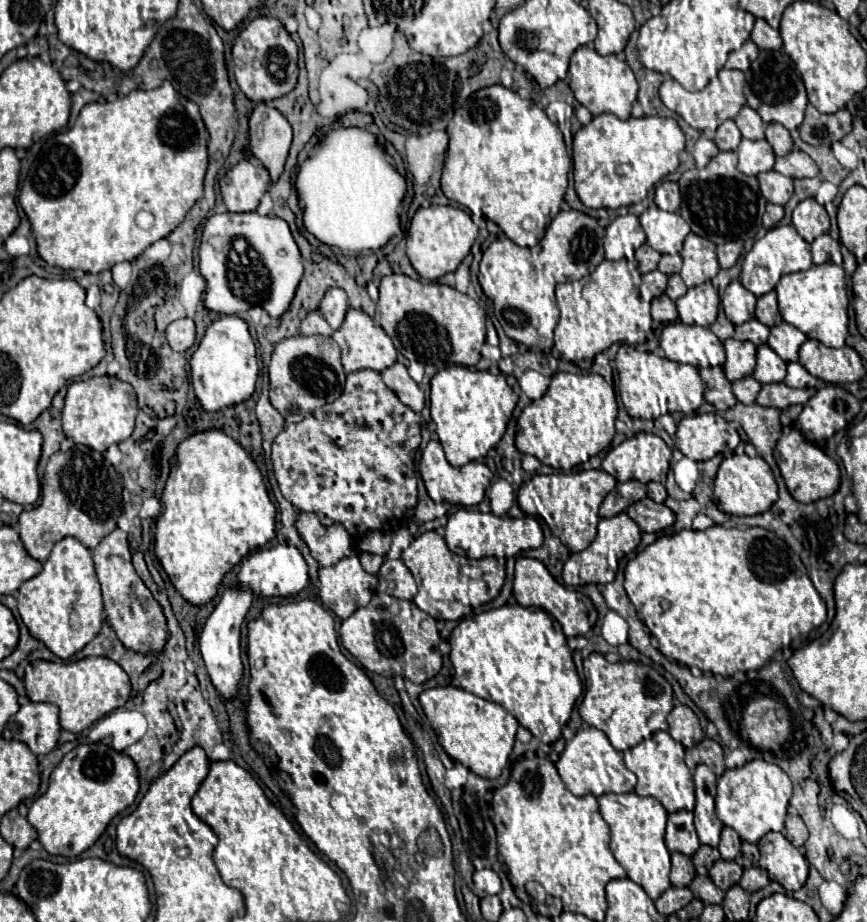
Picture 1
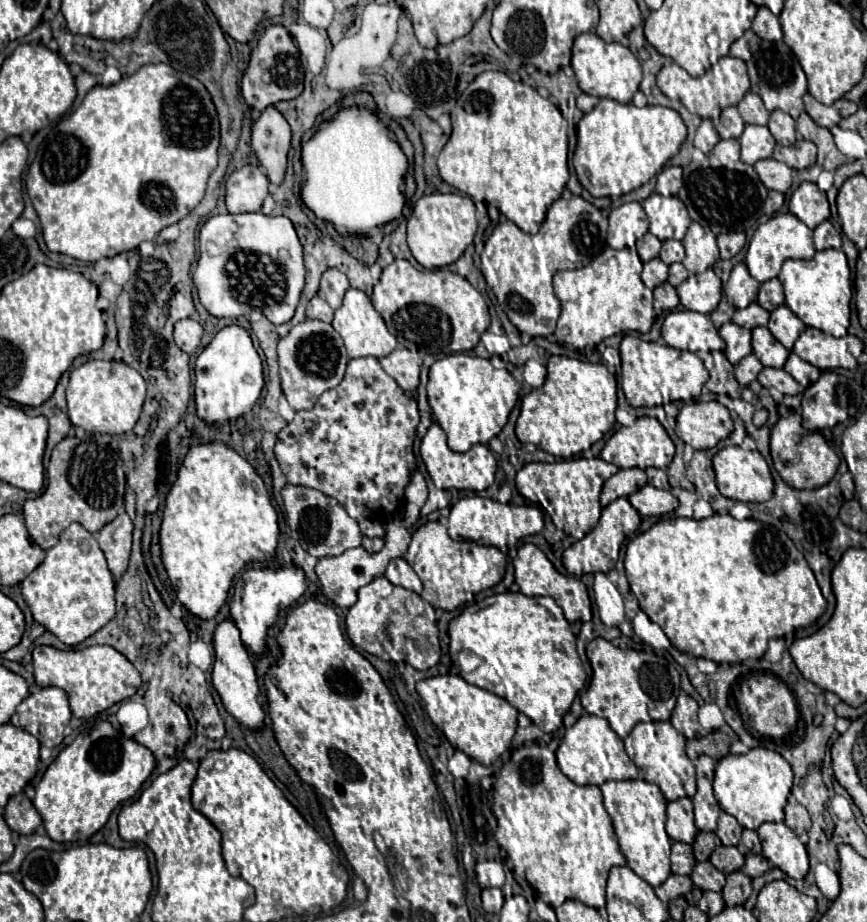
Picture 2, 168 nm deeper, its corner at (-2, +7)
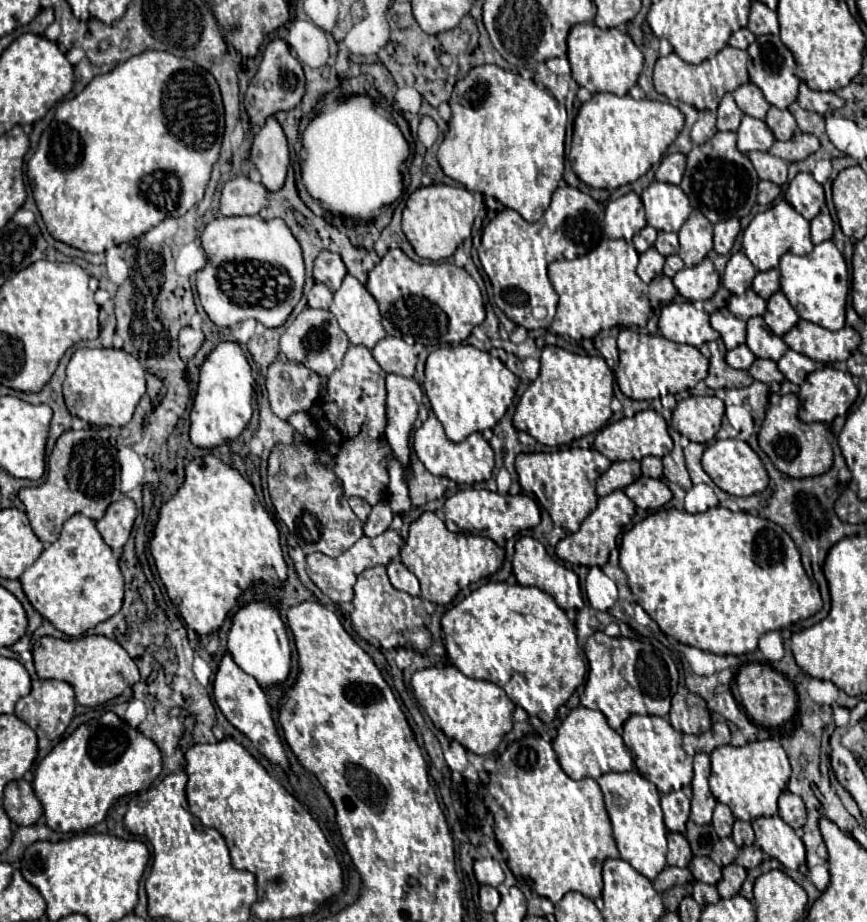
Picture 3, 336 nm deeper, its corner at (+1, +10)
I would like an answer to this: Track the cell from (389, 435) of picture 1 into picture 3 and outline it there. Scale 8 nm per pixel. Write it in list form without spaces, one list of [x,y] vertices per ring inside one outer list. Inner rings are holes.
[[[349,346],[343,366],[337,368],[323,390],[319,390],[317,402],[307,410],[311,422],[317,424],[321,436],[317,440],[307,440],[303,434],[295,432],[295,444],[307,444],[317,460],[331,470],[343,486],[347,498],[361,498],[369,506],[389,498],[389,472],[381,464],[389,454],[391,446],[385,438],[387,426],[387,390],[385,390],[385,370],[375,362],[371,350],[365,346]]]

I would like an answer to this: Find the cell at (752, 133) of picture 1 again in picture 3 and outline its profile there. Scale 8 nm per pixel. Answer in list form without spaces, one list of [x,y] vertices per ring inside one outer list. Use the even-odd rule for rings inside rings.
[[[743,84],[733,92],[733,98],[737,102],[737,106],[743,110],[743,114],[765,120],[765,114],[769,110],[769,102],[765,100],[765,96],[761,94],[761,90],[757,86]]]

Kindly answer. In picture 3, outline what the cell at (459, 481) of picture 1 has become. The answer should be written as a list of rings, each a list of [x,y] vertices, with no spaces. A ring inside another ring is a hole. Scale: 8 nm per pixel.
[[[429,414],[429,418],[415,430],[413,436],[413,448],[419,456],[419,460],[425,464],[425,468],[431,474],[445,476],[457,484],[475,484],[475,482],[485,482],[491,478],[493,472],[493,450],[489,442],[477,432],[471,434],[467,440],[453,444],[447,440],[441,422],[437,420],[435,414]]]

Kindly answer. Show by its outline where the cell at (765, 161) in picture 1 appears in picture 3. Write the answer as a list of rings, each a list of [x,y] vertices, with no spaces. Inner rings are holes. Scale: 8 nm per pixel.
[[[743,116],[741,126],[737,130],[737,148],[739,148],[739,152],[749,154],[753,150],[769,150],[773,142],[775,142],[775,136],[763,120]]]

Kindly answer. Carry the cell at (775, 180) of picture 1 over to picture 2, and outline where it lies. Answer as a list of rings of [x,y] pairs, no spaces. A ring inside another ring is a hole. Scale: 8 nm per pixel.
[[[760,159],[754,163],[754,169],[768,189],[786,193],[792,185],[792,169],[786,163],[780,163],[776,159]]]

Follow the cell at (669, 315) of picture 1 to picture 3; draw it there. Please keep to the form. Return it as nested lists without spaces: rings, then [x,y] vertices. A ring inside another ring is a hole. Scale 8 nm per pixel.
[[[665,274],[653,278],[649,284],[649,300],[655,304],[667,304],[673,300],[675,294],[677,294],[677,290],[675,290],[671,278],[667,278]]]

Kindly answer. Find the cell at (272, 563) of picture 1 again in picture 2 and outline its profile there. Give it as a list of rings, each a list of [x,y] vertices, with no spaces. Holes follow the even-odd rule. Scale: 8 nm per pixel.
[[[282,567],[282,569],[250,569],[246,571],[234,587],[234,601],[230,605],[230,615],[234,625],[240,631],[242,645],[254,659],[262,659],[268,653],[266,635],[268,629],[278,623],[280,611],[296,603],[306,591],[304,571],[298,567]]]

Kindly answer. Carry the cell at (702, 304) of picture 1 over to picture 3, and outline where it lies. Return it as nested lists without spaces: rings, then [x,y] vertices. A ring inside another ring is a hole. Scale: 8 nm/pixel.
[[[705,258],[693,268],[683,268],[673,276],[673,284],[683,298],[687,298],[697,308],[703,308],[703,302],[709,300],[719,288],[719,274],[713,268],[713,262]]]

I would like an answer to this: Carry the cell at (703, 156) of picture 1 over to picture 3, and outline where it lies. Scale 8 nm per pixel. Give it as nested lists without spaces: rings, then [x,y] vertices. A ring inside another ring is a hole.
[[[709,110],[699,112],[699,120],[691,128],[691,140],[701,146],[701,144],[709,142],[715,132],[717,132],[717,128],[715,128],[715,112],[709,112]]]

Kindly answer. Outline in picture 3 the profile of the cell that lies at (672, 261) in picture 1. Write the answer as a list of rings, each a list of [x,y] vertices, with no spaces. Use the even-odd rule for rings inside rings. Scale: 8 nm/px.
[[[659,232],[655,248],[659,254],[663,256],[671,256],[671,254],[679,254],[679,240],[675,232]]]

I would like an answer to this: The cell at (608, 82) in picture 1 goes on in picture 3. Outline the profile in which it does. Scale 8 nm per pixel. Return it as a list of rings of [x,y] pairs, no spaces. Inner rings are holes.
[[[593,22],[577,24],[571,28],[567,38],[567,58],[571,62],[573,80],[579,86],[587,88],[591,94],[611,92],[617,96],[625,96],[637,84],[637,78],[643,68],[643,54],[633,44],[629,34],[617,28],[601,30]]]

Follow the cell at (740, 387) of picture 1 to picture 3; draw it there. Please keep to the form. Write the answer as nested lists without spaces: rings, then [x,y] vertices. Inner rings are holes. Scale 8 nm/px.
[[[737,346],[737,350],[727,352],[727,364],[737,370],[749,370],[749,366],[755,362],[753,352],[747,346]]]

